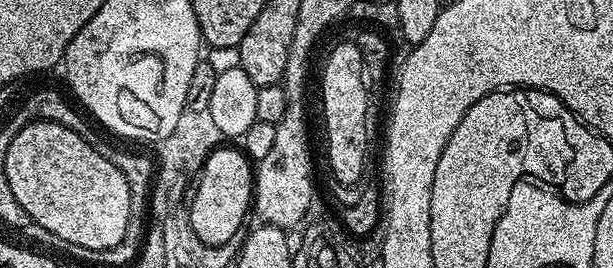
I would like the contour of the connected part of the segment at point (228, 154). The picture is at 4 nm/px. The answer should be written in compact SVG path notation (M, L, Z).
M220 145L207 156L198 172L200 184L196 187L196 200L187 208L189 225L209 248L231 243L240 227L245 226L244 214L254 203L254 167L243 150L232 145Z

